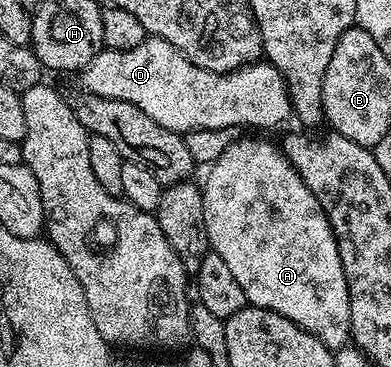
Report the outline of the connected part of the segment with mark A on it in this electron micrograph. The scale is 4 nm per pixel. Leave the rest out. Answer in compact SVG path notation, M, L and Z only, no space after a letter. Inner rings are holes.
M266 139L227 142L220 157L209 164L207 171L210 172L201 188L210 251L228 265L240 289L244 289L247 304L288 317L288 321L315 335L325 347L337 349L347 346L351 342L350 298L334 230L320 201L316 201L312 189L304 185L300 173L296 173L281 146Z

